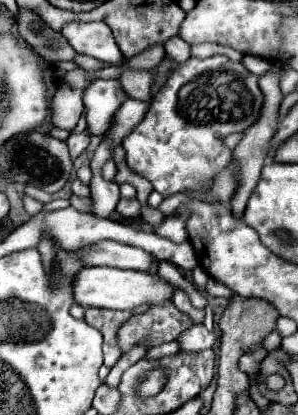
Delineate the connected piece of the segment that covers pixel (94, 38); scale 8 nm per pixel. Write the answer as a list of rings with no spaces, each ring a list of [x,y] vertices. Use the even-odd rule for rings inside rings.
[[[71,22],[63,26],[61,34],[69,40],[77,54],[93,56],[109,64],[117,64],[123,60],[123,54],[119,54],[111,28],[103,22]]]

